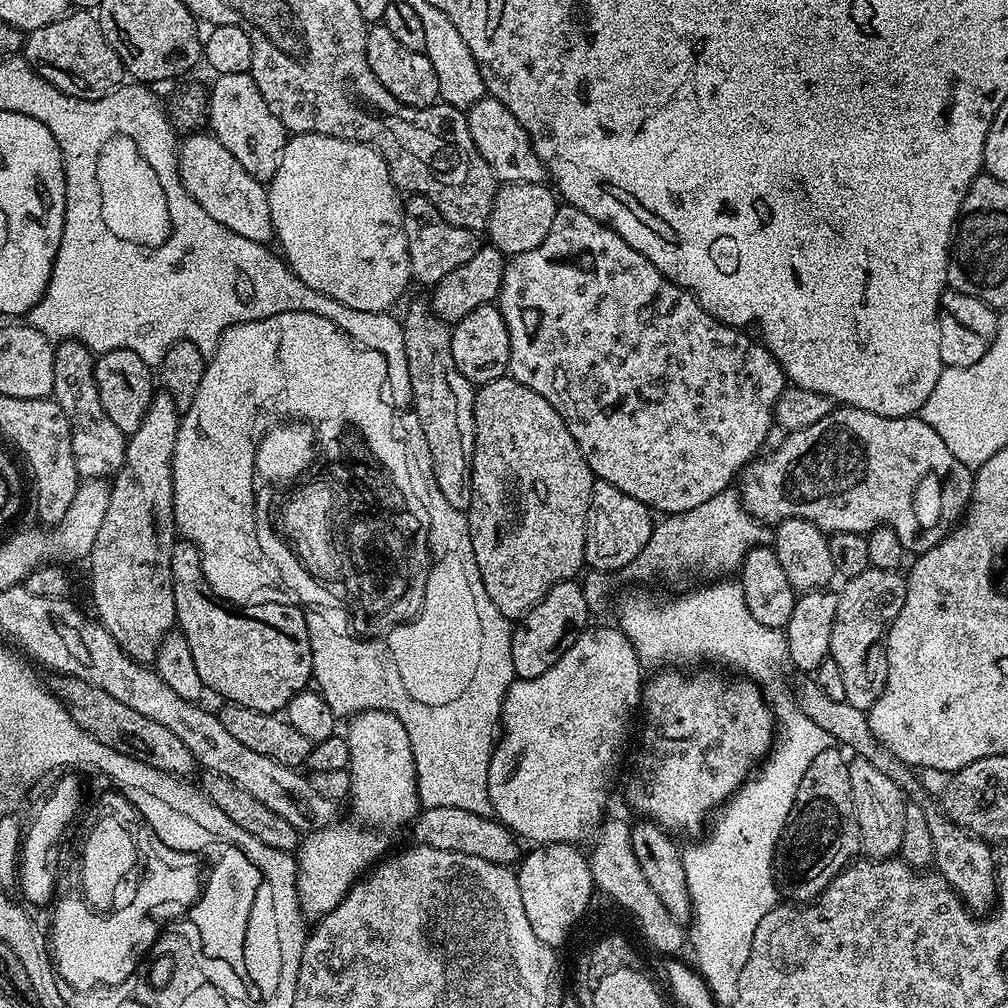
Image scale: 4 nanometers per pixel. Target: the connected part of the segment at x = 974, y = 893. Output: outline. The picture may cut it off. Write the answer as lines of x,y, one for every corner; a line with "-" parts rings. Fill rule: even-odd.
930,806
924,808
926,814
926,823
930,825
929,831
934,843
933,865
940,873
940,876
946,878
947,882
960,896
961,900
973,911
987,911
993,907
996,898
996,861
987,841
982,841
975,836
970,835
964,828
953,822
949,816
944,813
944,809
939,806

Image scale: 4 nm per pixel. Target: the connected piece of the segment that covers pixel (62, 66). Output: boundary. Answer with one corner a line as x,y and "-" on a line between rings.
88,10
69,11
62,19
50,22
50,26
27,33
22,56
46,82
83,100
109,95
126,76
118,54
102,34
99,19

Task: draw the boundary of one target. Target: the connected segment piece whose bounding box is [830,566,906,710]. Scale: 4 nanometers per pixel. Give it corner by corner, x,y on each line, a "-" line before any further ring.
869,566
865,572
858,574
858,578
847,581
843,585
844,589
839,589
838,614
836,615
834,630
830,638
830,659
838,662
838,667
842,670
842,678
846,682
846,700
850,706
865,710
872,706
874,688
872,692
871,686
864,684
864,663
868,660
868,651
879,640
881,643
882,637
887,633
888,627
894,622
898,610
902,610
902,602
906,598
904,581
905,577
899,571
878,570

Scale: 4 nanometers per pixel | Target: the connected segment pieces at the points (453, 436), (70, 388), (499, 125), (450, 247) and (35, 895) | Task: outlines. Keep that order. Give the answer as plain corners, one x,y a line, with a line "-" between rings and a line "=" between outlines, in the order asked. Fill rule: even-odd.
427,299
416,300
402,316
406,338
406,362
410,362
410,386
412,404
422,422
422,434
430,446
430,475
438,482
449,509
466,510
472,493
472,443
476,437
472,431
476,388
454,366
450,354
452,329
445,321
432,313
=
61,340
55,345
55,349
52,396
62,406
72,427
74,466
78,466
78,474
84,480
107,481
115,476
124,461
128,445
126,433
118,430
118,426
110,422
106,410
102,410
92,369
94,353
77,340
=
484,95
474,102
466,112
470,126
470,138
474,138
474,146
478,146
478,154
486,158
490,170
497,181
506,184
543,184
546,180
544,164
538,158
526,130
522,130
522,122
490,95
=
409,195
403,201
404,229
406,230
406,246
410,254
410,270
415,283
431,286
436,284
450,270
458,270
458,266
470,262
478,247
473,229
454,226
438,214
438,210
425,196
=
70,772
64,775
49,791
49,801
43,805
32,818
35,825
27,826
21,839
18,853
18,888
22,890
22,897
30,906
46,901
52,891
53,868
55,867
57,839
63,833
64,827
76,820
79,803
86,794
77,773

